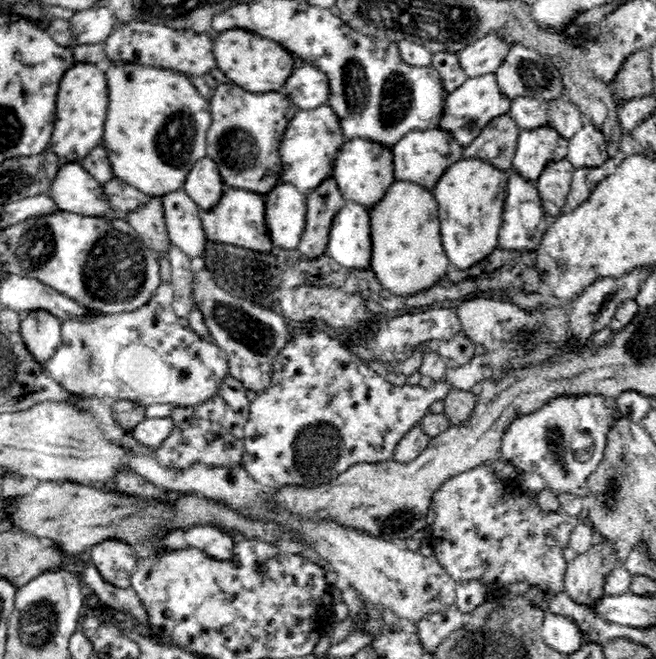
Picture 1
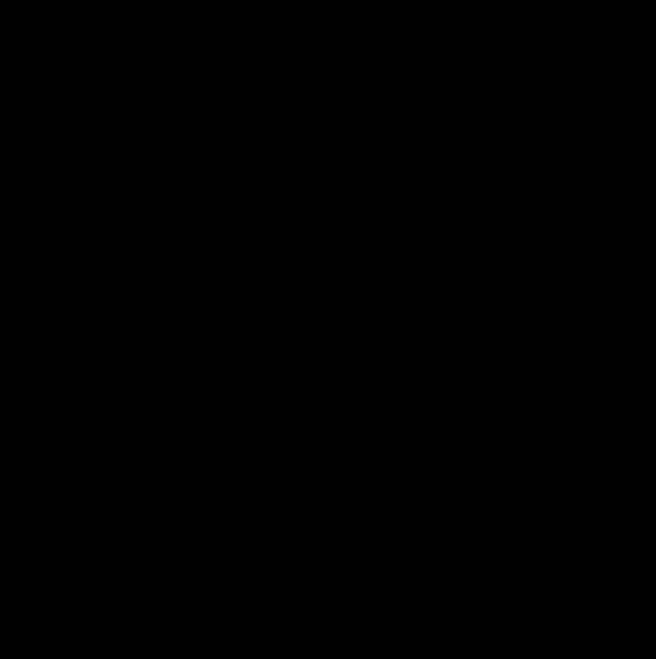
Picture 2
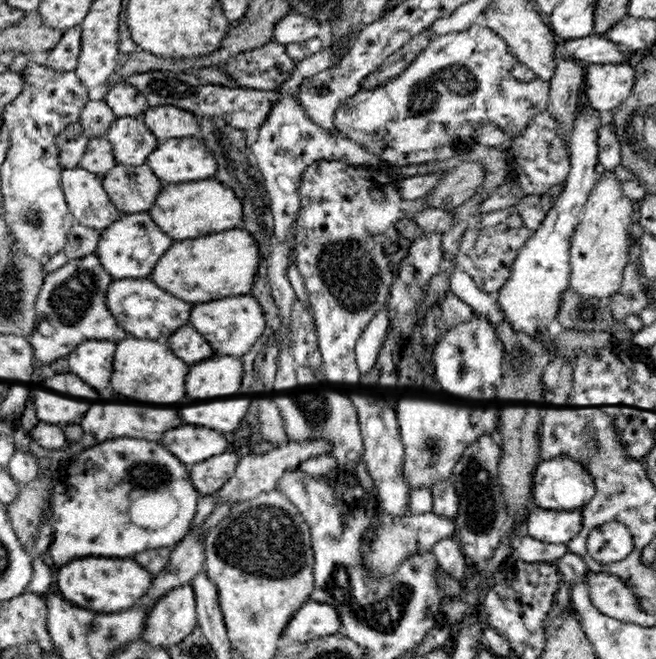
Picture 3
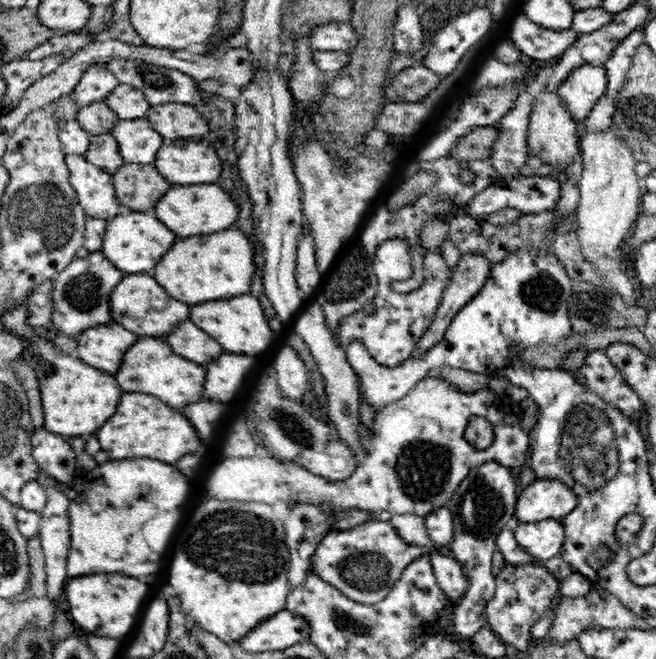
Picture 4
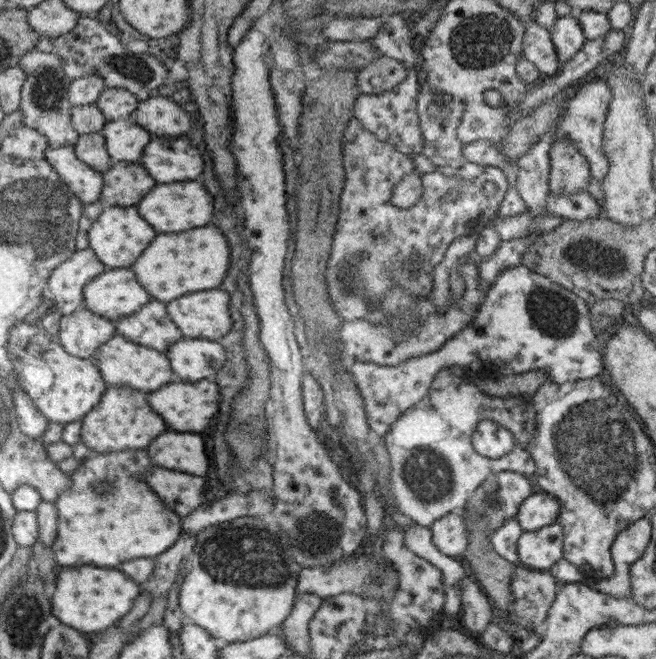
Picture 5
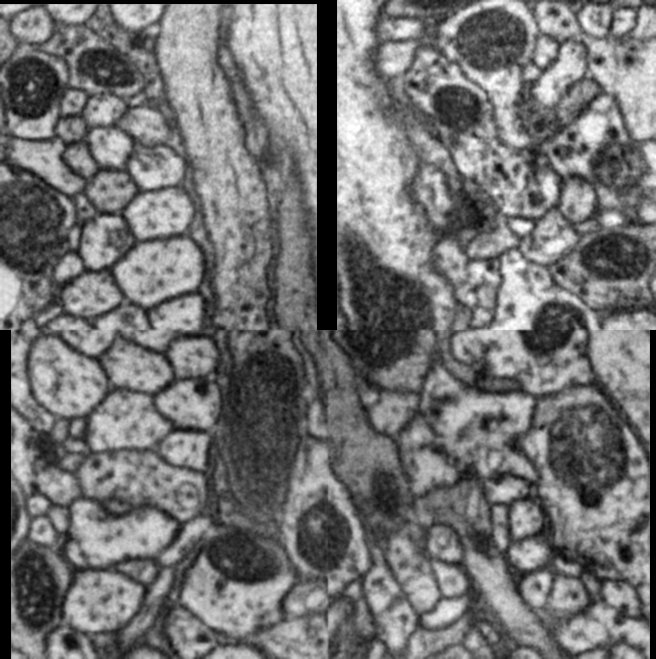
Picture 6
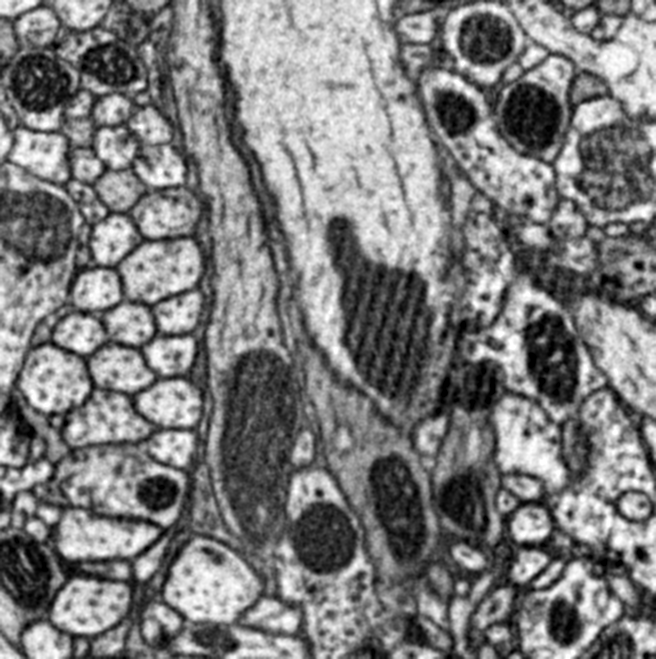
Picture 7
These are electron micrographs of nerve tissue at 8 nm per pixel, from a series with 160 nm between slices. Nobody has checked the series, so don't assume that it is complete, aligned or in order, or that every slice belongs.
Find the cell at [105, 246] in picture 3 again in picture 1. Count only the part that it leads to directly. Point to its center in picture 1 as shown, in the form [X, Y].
[420, 157]

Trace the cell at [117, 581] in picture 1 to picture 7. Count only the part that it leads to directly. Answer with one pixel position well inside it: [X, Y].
[528, 563]

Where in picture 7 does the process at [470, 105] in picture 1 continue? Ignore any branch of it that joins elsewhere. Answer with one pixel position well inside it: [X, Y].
[46, 155]

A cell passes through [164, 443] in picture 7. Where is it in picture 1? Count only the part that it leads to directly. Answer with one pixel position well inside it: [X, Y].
[202, 187]

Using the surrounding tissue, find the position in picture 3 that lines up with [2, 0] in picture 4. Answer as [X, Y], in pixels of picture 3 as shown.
[0, 5]

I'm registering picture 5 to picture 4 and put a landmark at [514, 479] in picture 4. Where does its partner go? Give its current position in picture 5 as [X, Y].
[520, 483]

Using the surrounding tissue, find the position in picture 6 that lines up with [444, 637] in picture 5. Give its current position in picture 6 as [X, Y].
[437, 637]

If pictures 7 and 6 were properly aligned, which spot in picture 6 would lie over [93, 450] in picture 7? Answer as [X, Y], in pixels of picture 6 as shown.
[104, 450]

